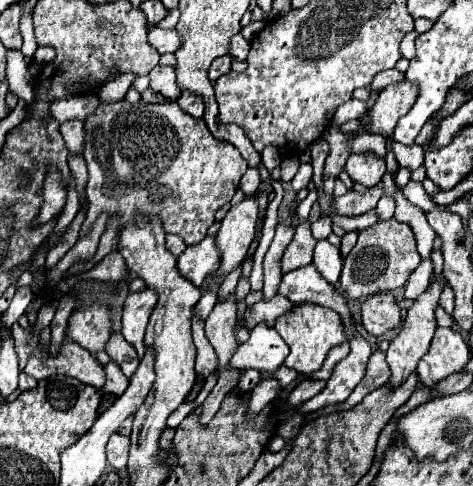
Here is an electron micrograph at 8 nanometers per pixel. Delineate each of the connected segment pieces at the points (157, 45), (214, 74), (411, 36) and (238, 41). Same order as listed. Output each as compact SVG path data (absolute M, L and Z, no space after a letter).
M159 26L149 28L147 40L149 40L149 44L151 44L159 54L175 52L175 50L181 46L181 40L179 40L177 30L163 30L163 28L159 28Z
M229 54L219 56L219 58L211 64L211 68L209 68L209 80L215 82L219 76L229 74L229 72L231 72L231 56L229 56Z
M409 32L405 38L403 38L403 42L401 42L401 54L407 58L407 60L411 60L411 56L415 56L415 38L417 38L419 34L417 32Z
M235 34L231 38L231 50L229 50L231 56L235 56L237 60L245 60L247 54L249 54L249 40L243 38L243 34Z

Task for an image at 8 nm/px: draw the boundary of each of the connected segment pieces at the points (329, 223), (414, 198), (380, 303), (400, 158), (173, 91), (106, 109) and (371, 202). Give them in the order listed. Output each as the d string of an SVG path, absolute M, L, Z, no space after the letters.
M321 214L321 218L311 224L311 232L313 232L315 240L325 240L333 232L333 220L331 220L331 216L329 214Z
M410 180L407 186L400 187L404 196L415 206L418 206L423 211L430 211L435 204L430 196L425 192L421 182Z
M379 292L365 300L361 306L361 318L369 334L381 336L401 324L401 308L391 292Z
M391 139L392 149L400 167L411 168L415 170L424 164L424 150L422 146L414 144L406 146L400 142Z
M155 66L149 72L149 78L151 78L151 88L155 92L163 94L165 98L175 100L181 94L181 90L175 84L175 70L173 70L173 66Z
M119 100L113 104L99 104L95 114L85 120L85 132L87 138L83 158L89 168L89 208L85 222L79 230L79 238L91 232L101 212L107 212L109 218L119 218L117 238L121 236L121 230L127 226L127 222L135 220L135 216L143 216L145 220L159 218L165 232L181 236L187 246L197 244L197 240L203 240L207 236L207 228L215 222L215 212L231 202L241 176L249 168L247 160L239 154L235 146L215 144L215 138L209 132L205 120L189 116L179 108L177 102L129 104L127 100Z
M381 184L375 188L369 188L367 194L359 194L359 192L347 192L343 196L333 198L333 208L339 216L357 216L357 214L365 214L369 210L375 208L377 200L383 196L383 188Z

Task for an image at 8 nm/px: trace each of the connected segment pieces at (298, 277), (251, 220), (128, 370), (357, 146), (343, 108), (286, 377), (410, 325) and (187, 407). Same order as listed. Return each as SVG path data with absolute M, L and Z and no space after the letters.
M313 264L291 270L283 276L281 286L279 286L279 294L285 296L287 300L301 304L301 302L313 302L313 304L321 304L327 308L333 308L343 322L347 324L347 336L353 336L353 324L349 318L349 308L345 304L345 298L335 290L335 286L331 286Z
M247 196L241 204L231 206L227 216L221 222L221 228L215 236L217 250L221 254L221 262L217 272L209 274L201 286L201 292L207 292L211 282L221 276L225 278L233 270L241 266L247 258L247 250L255 238L255 222L257 222L257 200L255 196Z
M113 332L105 345L105 351L111 356L111 360L115 360L121 366L121 372L127 378L133 376L133 372L139 366L139 356L137 356L135 348L126 342L122 334Z
M357 134L355 138L351 138L349 144L349 152L357 154L357 152L371 152L377 156L387 156L387 138L379 136L379 134Z
M352 98L337 108L333 117L334 125L339 129L343 123L349 120L359 119L365 110L365 101Z
M284 364L281 365L279 370L275 373L260 372L260 374L261 380L264 380L265 378L277 378L283 389L286 388L291 382L296 380L298 376L295 370L287 368Z
M437 276L437 280L413 302L413 306L407 310L407 318L405 318L405 326L403 330L391 340L391 346L387 350L387 364L391 368L391 378L389 378L389 386L391 388L397 388L401 386L417 368L417 362L419 358L427 352L429 344L431 344L431 338L433 338L433 332L437 328L435 324L435 308L437 308L437 302L439 302L439 294L441 294L441 288L443 288L443 278Z
M194 401L184 402L167 419L167 426L175 429L194 410Z

